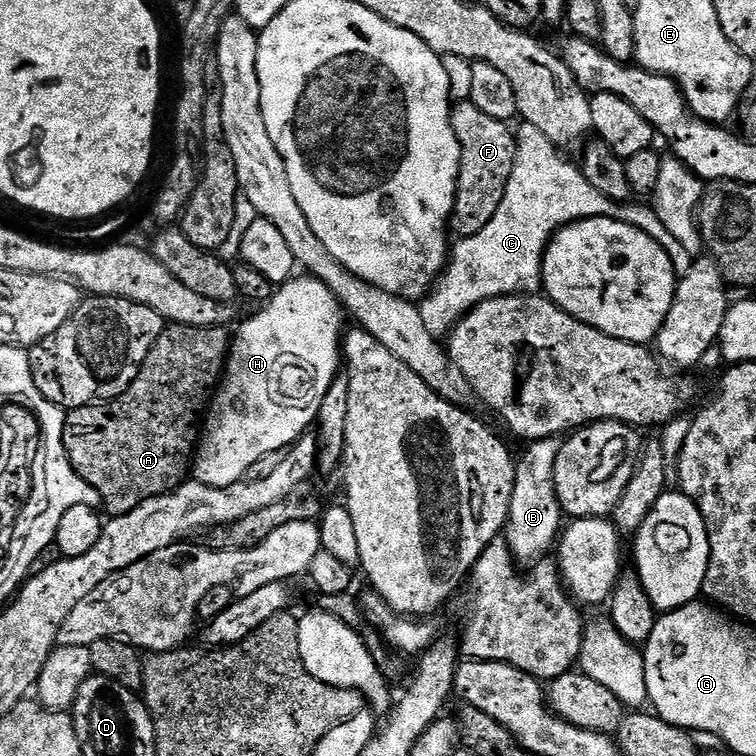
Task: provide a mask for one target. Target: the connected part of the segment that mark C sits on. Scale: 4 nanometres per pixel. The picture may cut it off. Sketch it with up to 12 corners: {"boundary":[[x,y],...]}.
{"boundary":[[521,123],[498,214],[453,247],[418,307],[444,338],[496,296],[541,287],[561,228],[617,215]]}

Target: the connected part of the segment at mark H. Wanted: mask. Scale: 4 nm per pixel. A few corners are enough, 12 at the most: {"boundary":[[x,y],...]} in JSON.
{"boundary":[[279,285],[234,332],[194,453],[201,481],[300,439],[342,364],[346,312]]}

